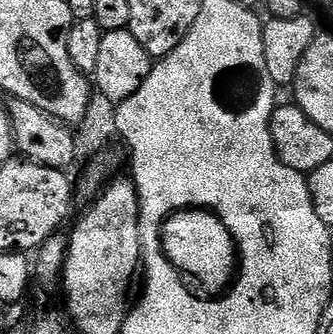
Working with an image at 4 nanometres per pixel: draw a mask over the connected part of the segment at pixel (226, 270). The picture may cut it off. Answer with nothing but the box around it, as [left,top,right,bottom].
[160,205,244,301]

